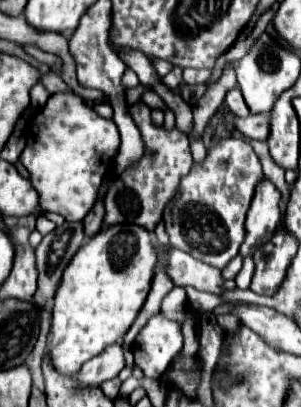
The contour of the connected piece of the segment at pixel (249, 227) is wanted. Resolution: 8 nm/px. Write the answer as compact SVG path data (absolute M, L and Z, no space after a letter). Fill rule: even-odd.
M262 180L256 188L254 200L246 216L246 238L240 246L242 258L252 256L256 246L260 246L262 242L270 242L270 238L274 236L274 230L282 220L278 202L280 192L276 190L276 186L268 180Z

